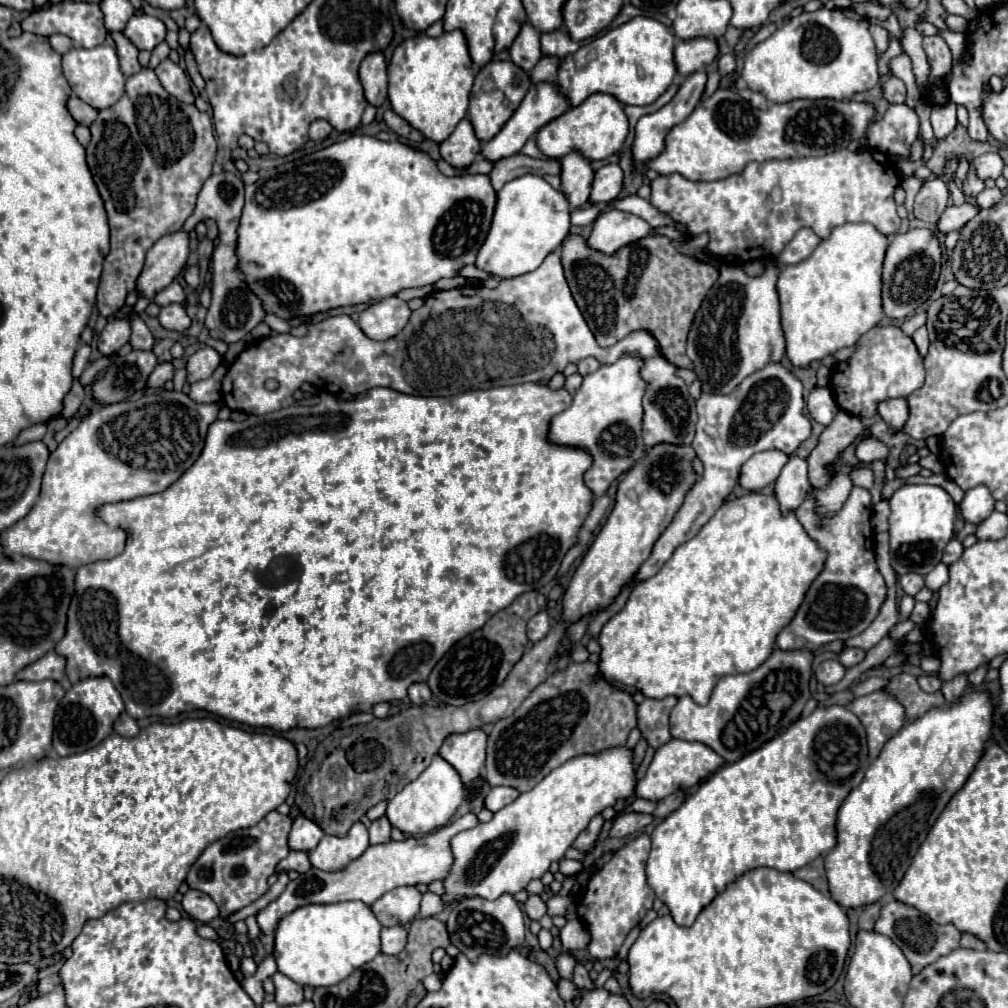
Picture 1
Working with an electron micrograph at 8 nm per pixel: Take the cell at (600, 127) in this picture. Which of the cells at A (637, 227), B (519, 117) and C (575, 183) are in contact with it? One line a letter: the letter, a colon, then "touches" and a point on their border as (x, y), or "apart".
A: apart
B: touches (551, 121)
C: touches (579, 153)

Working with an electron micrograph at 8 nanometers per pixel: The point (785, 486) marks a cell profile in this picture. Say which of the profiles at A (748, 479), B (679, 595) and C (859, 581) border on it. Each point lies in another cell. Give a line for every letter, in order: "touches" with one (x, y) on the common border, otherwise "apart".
A: touches (779, 473)
B: touches (778, 506)
C: touches (801, 504)

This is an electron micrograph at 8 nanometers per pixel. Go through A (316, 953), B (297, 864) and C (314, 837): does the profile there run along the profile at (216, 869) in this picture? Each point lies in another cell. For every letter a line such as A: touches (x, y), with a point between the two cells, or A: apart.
A: apart
B: touches (279, 862)
C: touches (287, 837)

